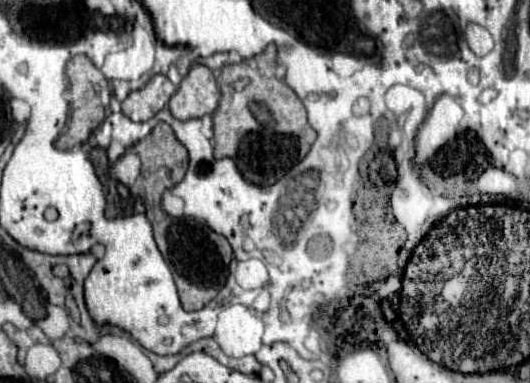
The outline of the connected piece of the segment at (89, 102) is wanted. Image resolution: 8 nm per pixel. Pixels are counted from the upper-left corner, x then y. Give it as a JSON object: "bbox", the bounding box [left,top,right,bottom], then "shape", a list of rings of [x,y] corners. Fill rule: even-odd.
{"bbox":[56,55,110,149],"shape":[[[76,55],[68,61],[66,67],[66,75],[70,79],[70,95],[72,95],[72,117],[68,123],[66,133],[62,133],[62,137],[58,137],[56,147],[60,149],[72,149],[78,147],[82,143],[88,141],[88,137],[92,135],[92,131],[96,131],[96,127],[104,121],[104,99],[110,97],[110,83],[106,81],[106,77],[100,73],[100,69],[94,67],[94,63],[86,57],[86,55]]]}

